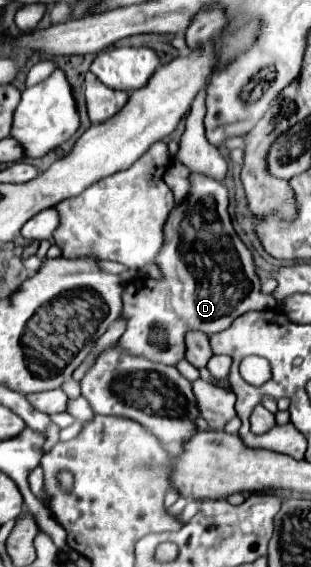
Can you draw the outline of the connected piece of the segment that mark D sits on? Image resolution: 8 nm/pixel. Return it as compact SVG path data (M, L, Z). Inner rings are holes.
M191 174L191 182L193 182L191 198L175 206L165 224L165 242L155 258L155 266L159 268L161 276L131 280L121 294L123 298L121 318L127 322L127 328L117 344L123 350L127 350L131 356L147 358L151 362L167 364L167 366L177 366L185 358L187 332L199 330L207 336L213 336L217 332L227 330L235 322L235 318L243 316L245 312L251 312L251 310L263 312L263 310L273 310L277 306L273 294L261 292L261 278L257 274L253 254L237 236L231 224L231 216L227 210L229 208L227 188L211 178L203 178L201 174Z

